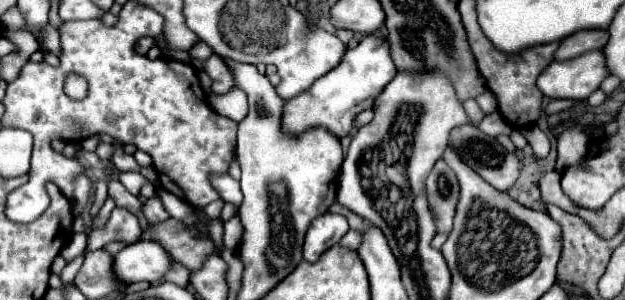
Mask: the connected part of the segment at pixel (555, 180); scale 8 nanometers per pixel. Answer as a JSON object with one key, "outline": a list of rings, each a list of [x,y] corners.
{"outline":[[[556,170],[548,172],[540,180],[540,190],[542,190],[542,200],[544,202],[552,202],[552,204],[560,206],[562,210],[578,214],[578,216],[580,216],[580,212],[586,212],[586,208],[580,208],[580,206],[576,208],[576,204],[562,192],[562,188],[560,188],[560,174]]]}

